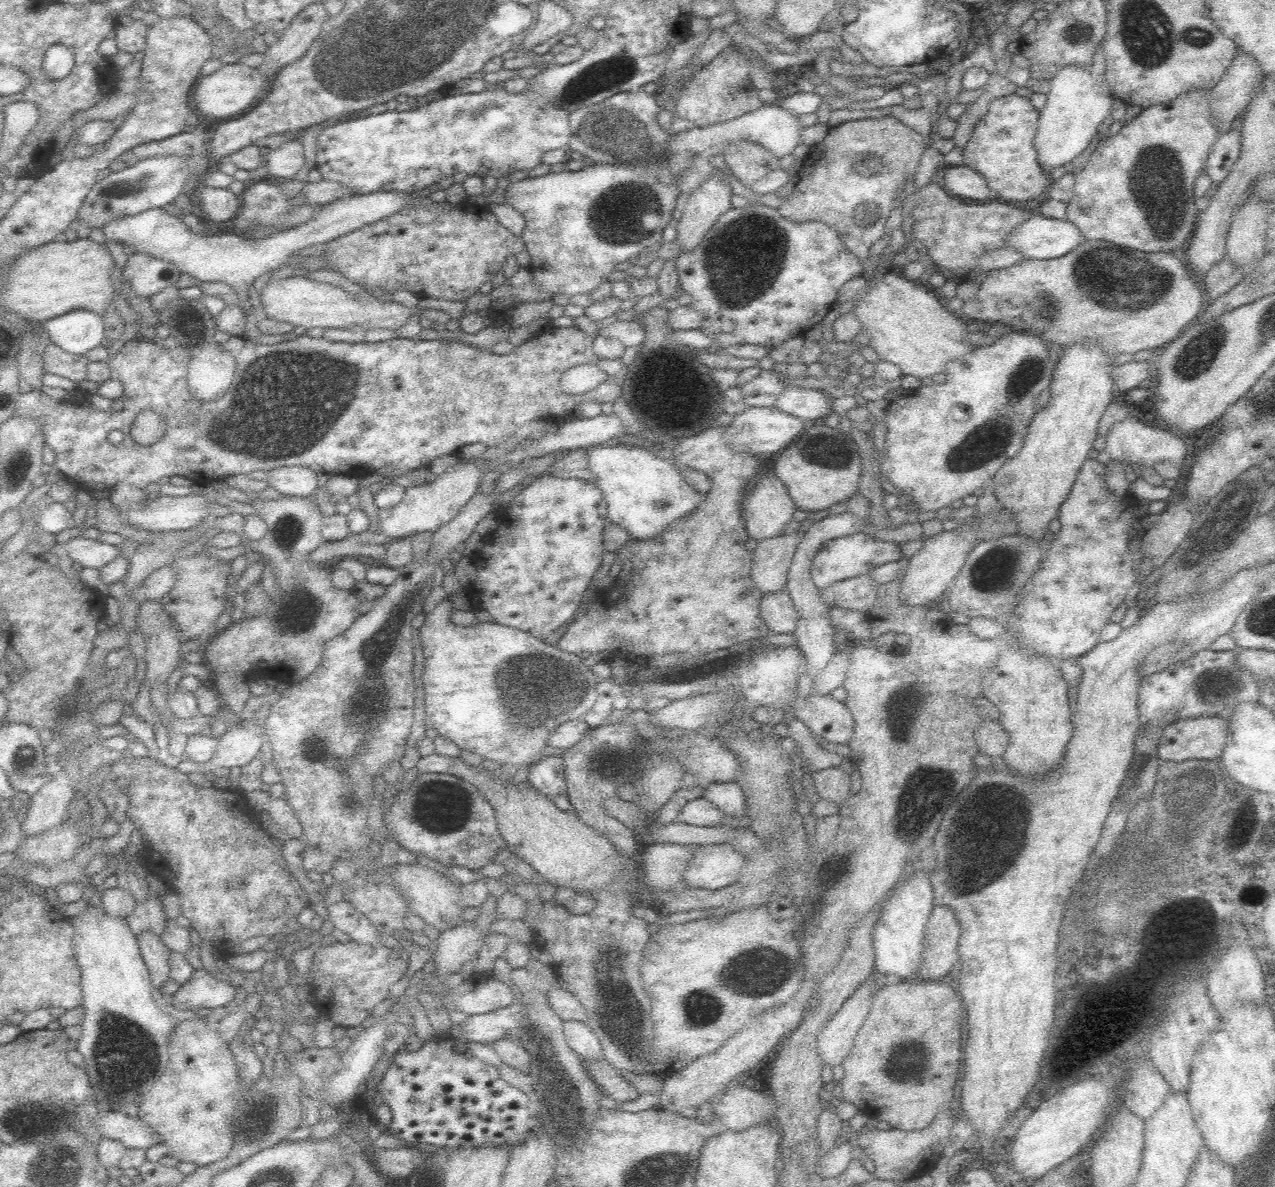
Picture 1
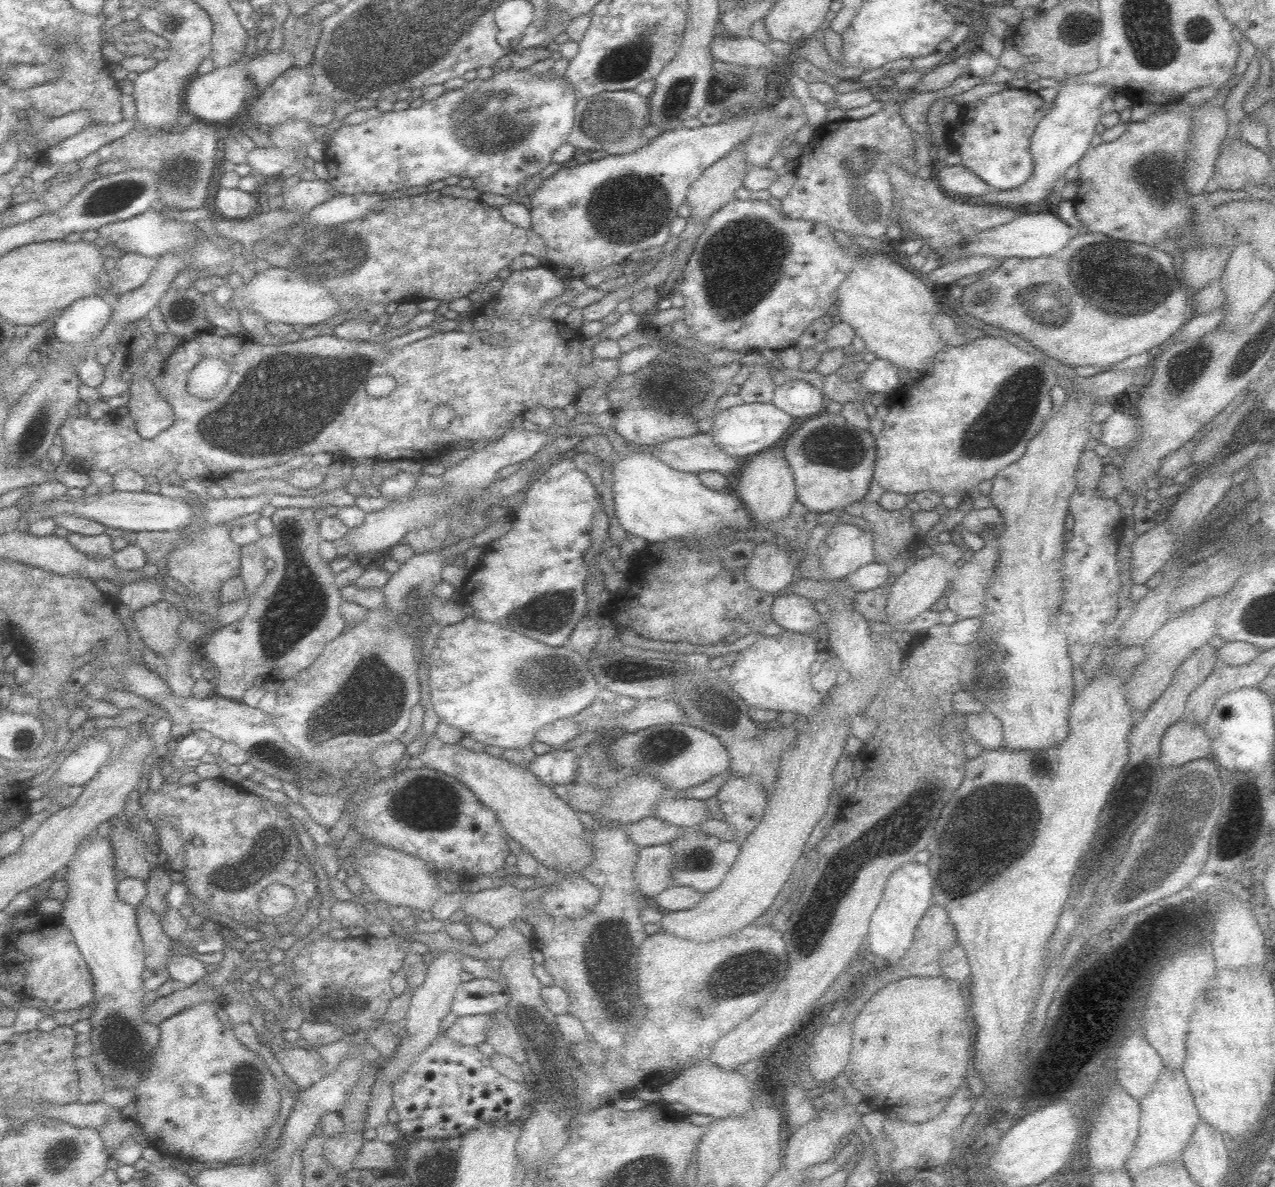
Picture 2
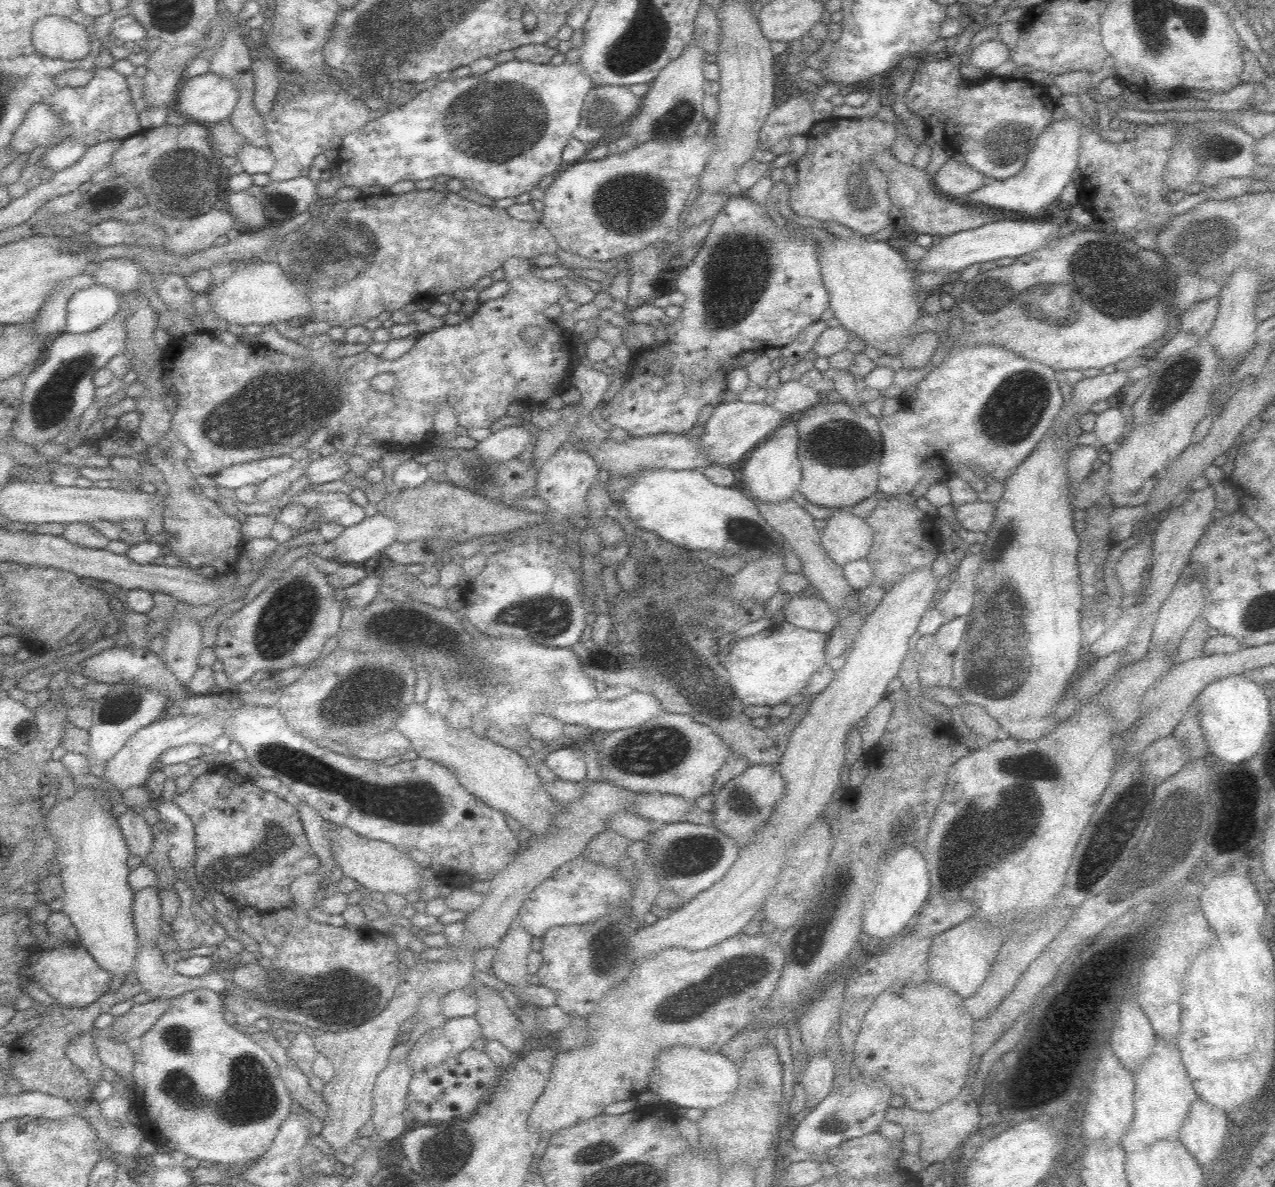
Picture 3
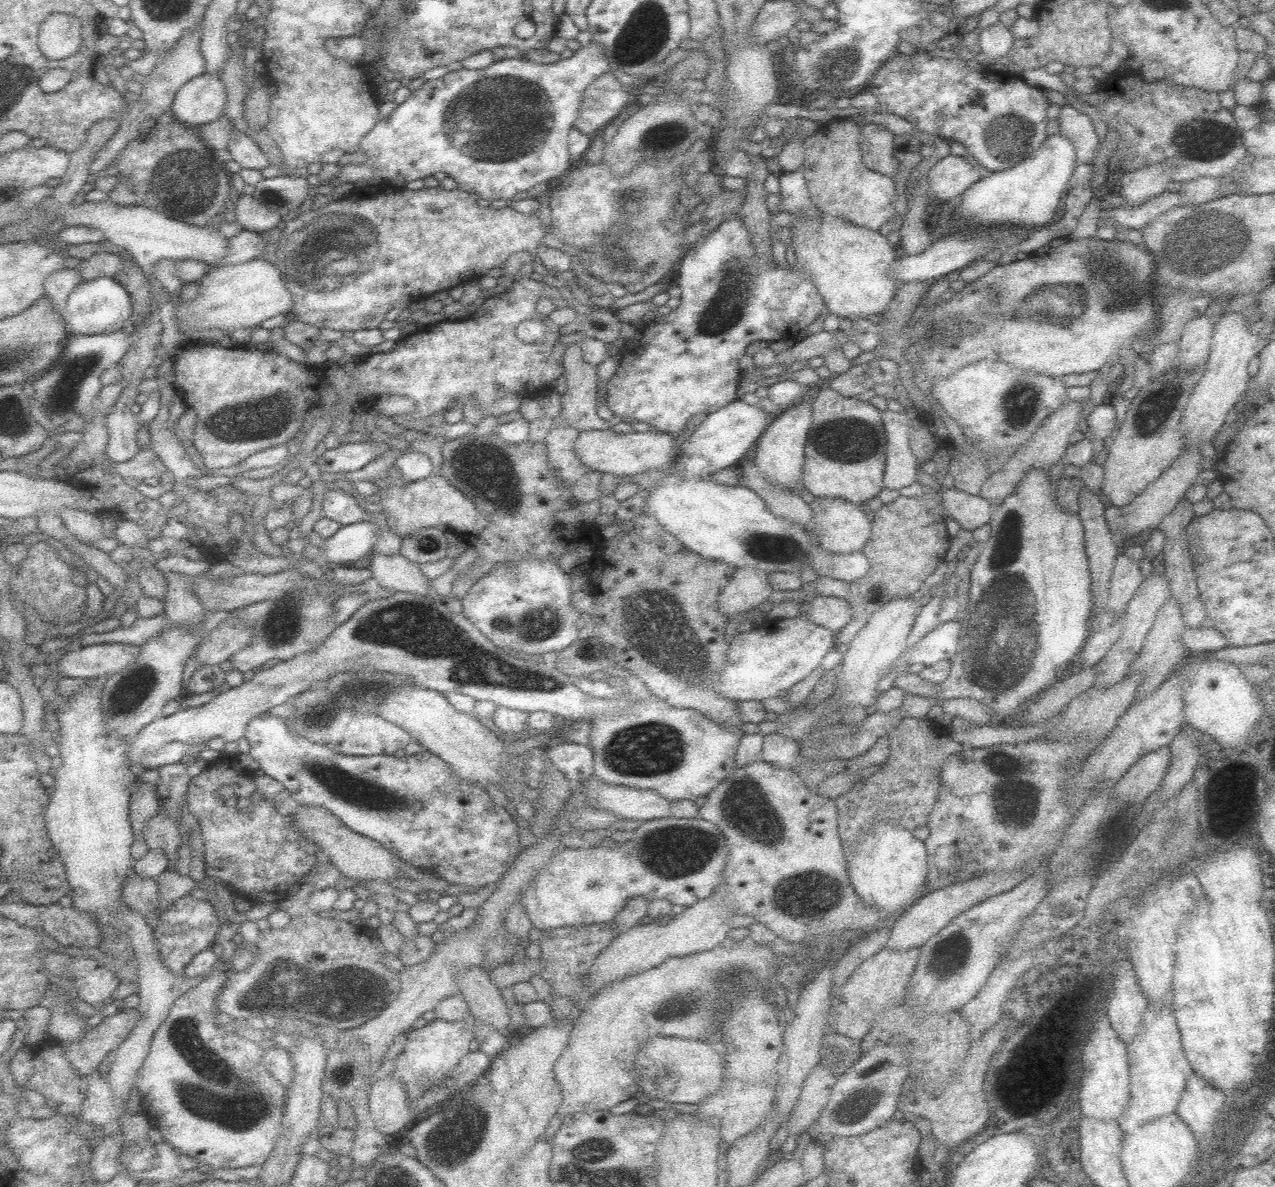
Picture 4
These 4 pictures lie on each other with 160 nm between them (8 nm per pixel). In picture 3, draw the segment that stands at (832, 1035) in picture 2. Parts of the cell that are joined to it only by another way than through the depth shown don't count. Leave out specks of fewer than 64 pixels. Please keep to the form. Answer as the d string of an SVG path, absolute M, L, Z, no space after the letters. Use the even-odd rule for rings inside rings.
M823 1052L811 1056L803 1078L799 1080L805 1088L806 1107L815 1107L830 1094L834 1076L835 1058L833 1056Z

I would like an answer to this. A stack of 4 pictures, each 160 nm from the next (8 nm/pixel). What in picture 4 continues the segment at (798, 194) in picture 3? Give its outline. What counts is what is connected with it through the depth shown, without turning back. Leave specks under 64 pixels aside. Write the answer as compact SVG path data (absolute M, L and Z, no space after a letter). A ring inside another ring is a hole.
M833 118L803 140L802 174L810 201L822 213L850 220L856 226L879 230L894 216L896 191L892 177L870 170L860 152L861 128L847 119Z

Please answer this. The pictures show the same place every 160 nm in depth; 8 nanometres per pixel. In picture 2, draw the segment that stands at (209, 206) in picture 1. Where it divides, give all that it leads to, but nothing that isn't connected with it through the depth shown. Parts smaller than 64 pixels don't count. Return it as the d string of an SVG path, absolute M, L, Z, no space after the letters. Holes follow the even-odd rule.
M220 187L214 204L220 217L244 219L256 212L256 208L258 208L258 197L257 192L242 191L238 187Z

